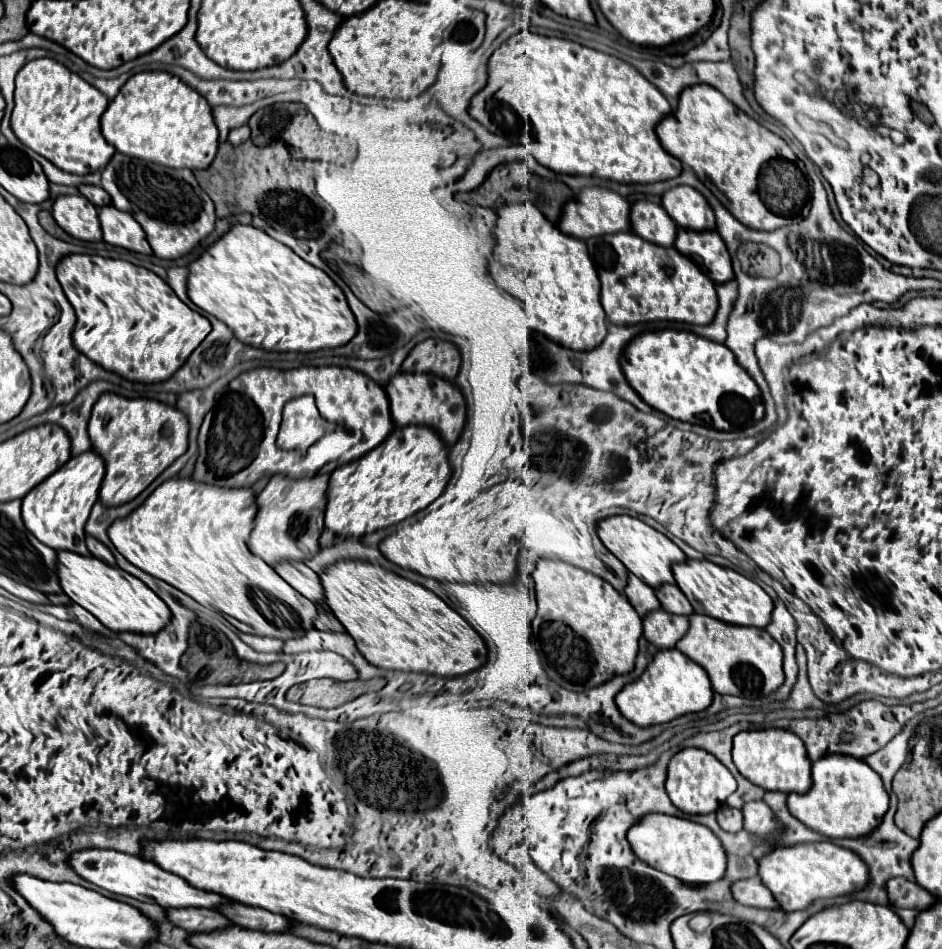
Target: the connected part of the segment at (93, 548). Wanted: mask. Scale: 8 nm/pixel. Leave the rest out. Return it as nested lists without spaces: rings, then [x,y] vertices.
[[[87,536],[87,548],[89,548],[89,552],[95,556],[95,558],[99,558],[99,560],[103,560],[105,564],[109,564],[109,566],[115,566],[115,558],[113,558],[113,554],[111,554],[111,550],[105,546],[105,544],[101,544],[97,538],[93,538],[93,536]]]

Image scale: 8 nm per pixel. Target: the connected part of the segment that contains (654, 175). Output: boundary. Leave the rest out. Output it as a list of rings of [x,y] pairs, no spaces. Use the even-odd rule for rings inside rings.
[[[517,32],[515,36],[511,36],[507,42],[503,42],[491,56],[489,60],[489,82],[485,86],[485,90],[481,90],[481,94],[473,96],[473,102],[469,106],[469,114],[483,124],[485,128],[489,128],[493,134],[505,136],[507,140],[515,142],[515,144],[523,144],[533,158],[547,166],[553,172],[561,172],[561,174],[583,174],[583,176],[597,176],[597,178],[607,178],[607,180],[615,180],[621,184],[651,184],[651,182],[663,182],[669,178],[675,178],[681,174],[683,164],[673,158],[669,152],[663,150],[663,146],[659,144],[659,138],[655,134],[655,126],[661,118],[665,118],[667,114],[671,114],[671,106],[667,102],[667,98],[649,82],[645,80],[641,74],[637,74],[637,70],[633,70],[633,66],[629,66],[627,62],[597,52],[593,48],[575,44],[571,40],[563,40],[563,38],[549,38],[549,36],[539,36],[533,32]]]

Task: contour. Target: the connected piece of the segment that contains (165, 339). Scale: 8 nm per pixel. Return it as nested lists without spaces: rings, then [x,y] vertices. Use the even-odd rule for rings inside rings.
[[[93,256],[91,260],[95,268],[91,276],[83,278],[87,282],[67,288],[69,300],[77,310],[77,326],[73,330],[75,348],[95,364],[131,382],[151,384],[171,378],[185,364],[191,352],[201,344],[201,340],[205,340],[205,336],[211,332],[211,322],[199,312],[191,310],[185,302],[181,302],[177,294],[169,288],[169,284],[155,272],[125,260],[111,260],[101,256]]]

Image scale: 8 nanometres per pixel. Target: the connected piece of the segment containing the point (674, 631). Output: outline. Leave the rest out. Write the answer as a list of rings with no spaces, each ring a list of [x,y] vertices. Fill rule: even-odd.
[[[665,610],[649,612],[643,618],[643,636],[659,650],[675,648],[677,640],[685,636],[687,628],[689,628],[687,616],[675,616]]]

